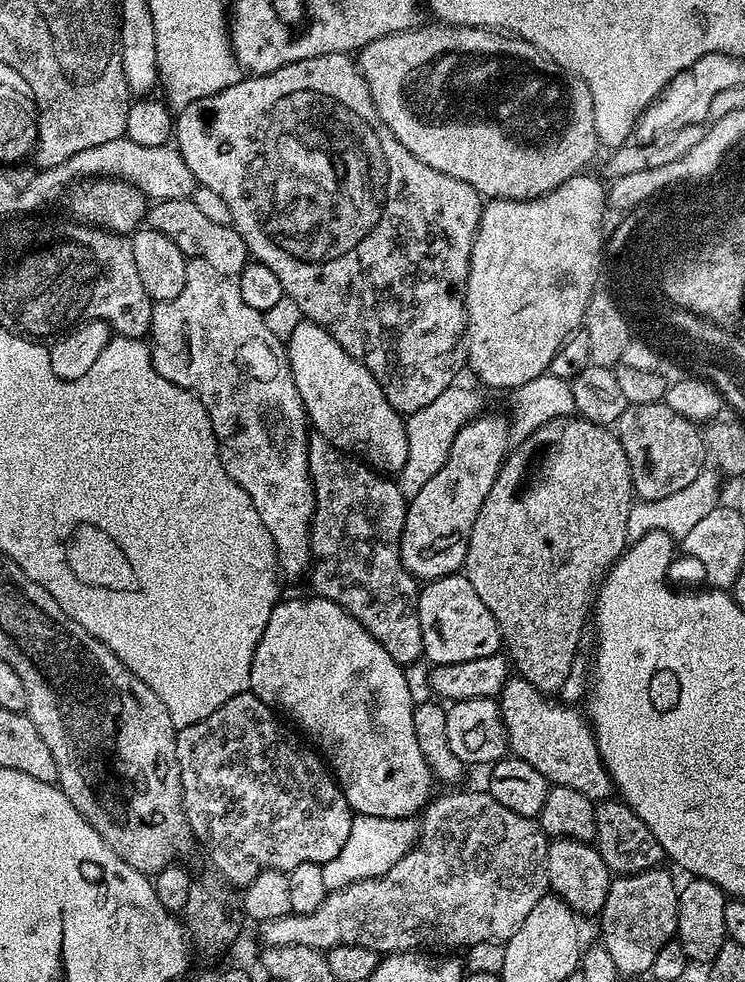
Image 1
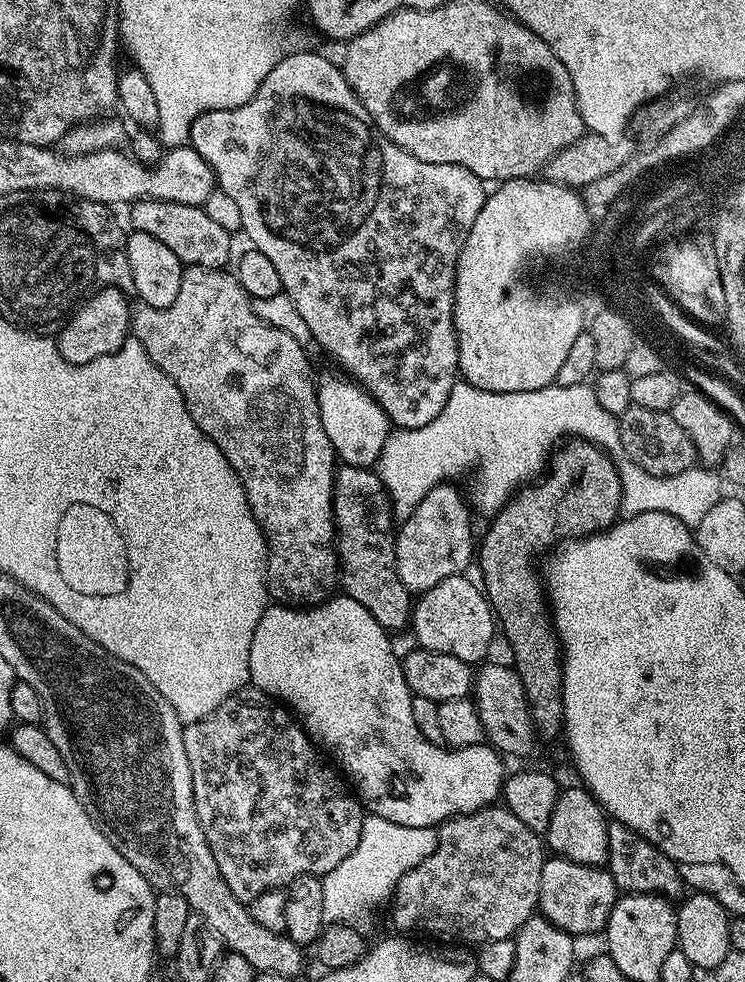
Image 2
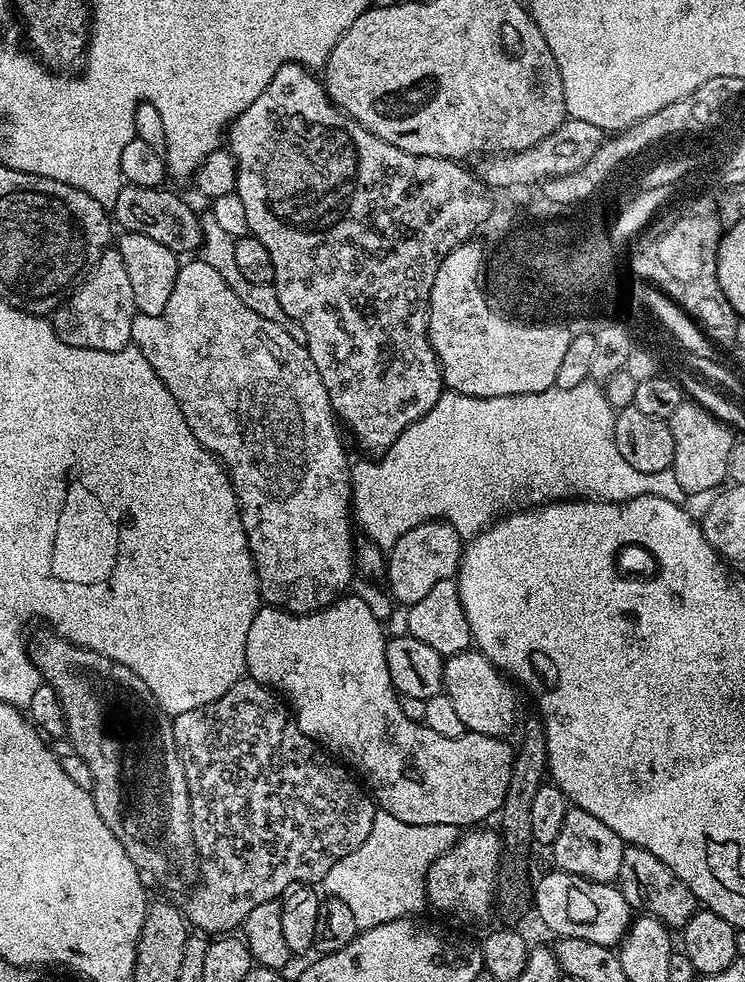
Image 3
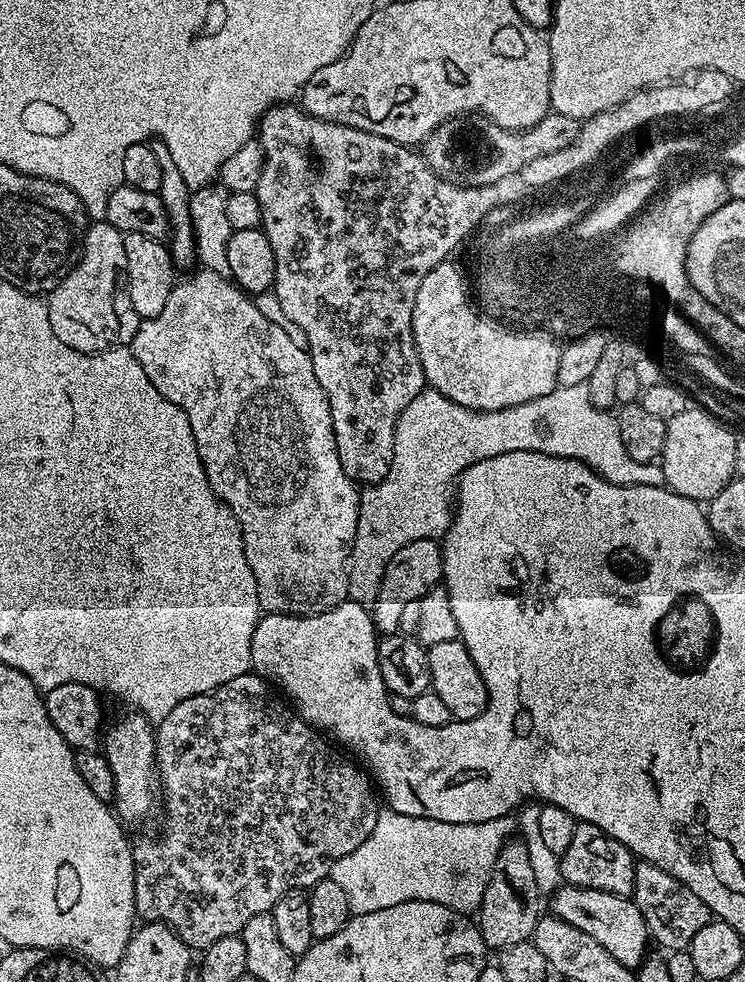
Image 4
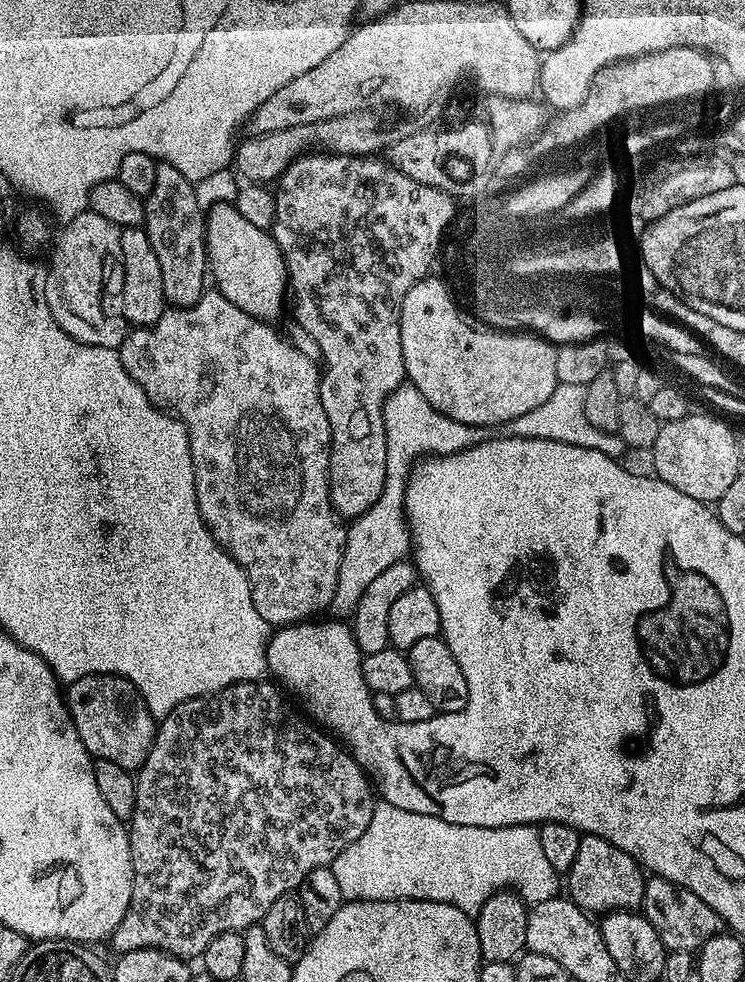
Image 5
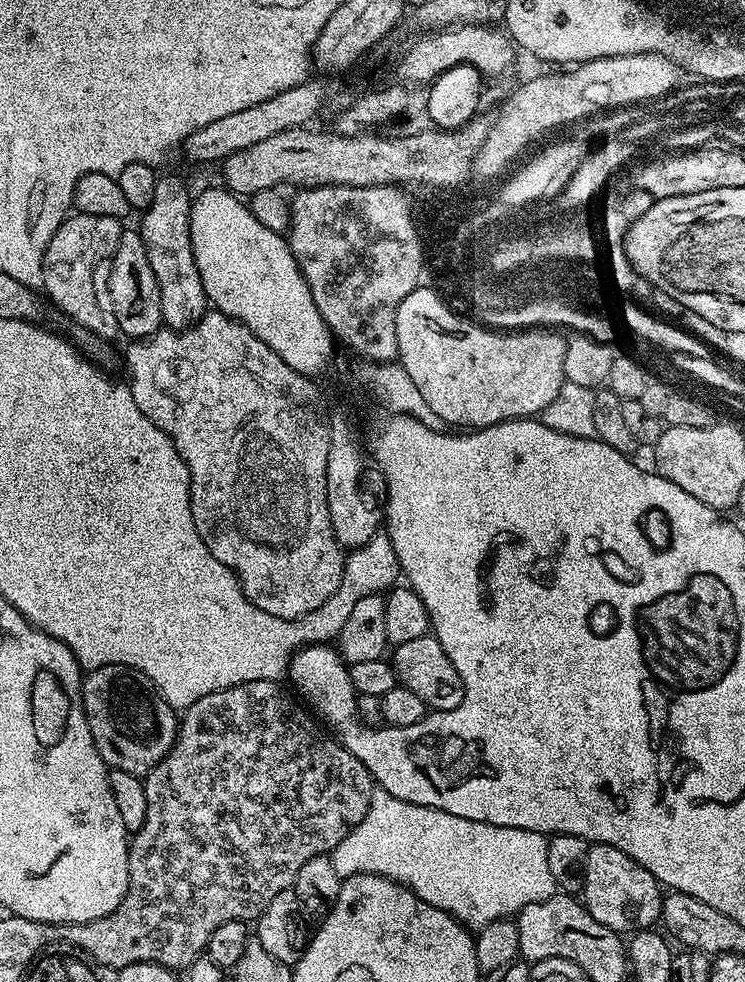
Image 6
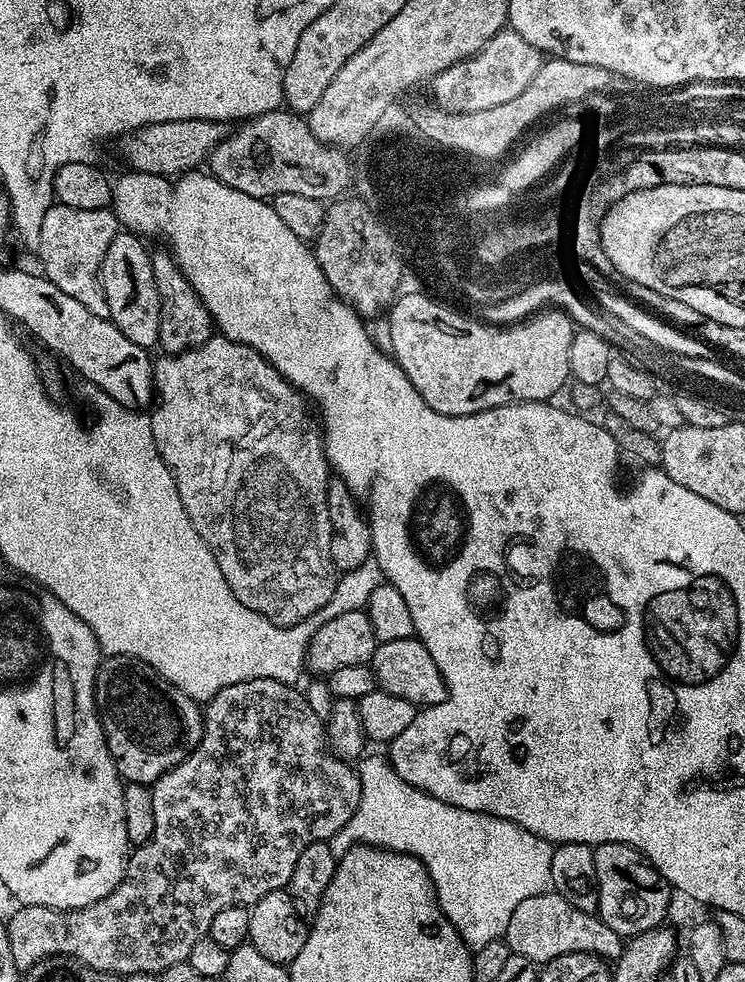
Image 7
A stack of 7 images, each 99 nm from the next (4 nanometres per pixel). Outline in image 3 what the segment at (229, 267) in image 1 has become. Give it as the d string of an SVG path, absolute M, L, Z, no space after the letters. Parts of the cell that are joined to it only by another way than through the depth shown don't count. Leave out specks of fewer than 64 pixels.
M125 183L117 194L111 211L114 213L115 223L123 231L154 238L154 242L162 242L162 246L166 246L171 252L195 253L201 246L201 217L178 193L171 192L168 186L151 188Z

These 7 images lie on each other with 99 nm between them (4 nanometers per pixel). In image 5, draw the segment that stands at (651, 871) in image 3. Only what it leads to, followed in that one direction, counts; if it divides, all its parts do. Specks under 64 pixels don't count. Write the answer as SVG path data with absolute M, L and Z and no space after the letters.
M649 875L644 882L643 900L640 903L642 915L658 930L658 938L662 938L668 952L695 953L707 940L721 935L722 921L720 915L698 894L690 894L690 890L679 888L674 882L663 880L660 876Z

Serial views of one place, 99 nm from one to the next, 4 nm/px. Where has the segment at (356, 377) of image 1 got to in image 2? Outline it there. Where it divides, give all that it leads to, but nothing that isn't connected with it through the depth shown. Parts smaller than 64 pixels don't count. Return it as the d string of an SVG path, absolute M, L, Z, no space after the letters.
M343 375L319 377L316 386L318 414L322 418L322 430L330 438L330 446L336 451L340 464L359 468L372 468L386 446L390 421L380 404L355 380Z

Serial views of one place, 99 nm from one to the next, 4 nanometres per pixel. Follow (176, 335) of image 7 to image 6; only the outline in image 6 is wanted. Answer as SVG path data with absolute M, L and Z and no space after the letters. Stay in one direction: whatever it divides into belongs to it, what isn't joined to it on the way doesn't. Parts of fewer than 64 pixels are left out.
M157 175L154 186L154 198L150 198L147 208L143 209L138 225L142 242L146 246L146 258L150 258L150 270L154 270L154 278L158 282L162 324L165 329L174 332L185 332L209 311L208 295L202 286L202 274L198 274L198 262L194 260L194 250L190 242L190 210L192 209L193 193L176 176Z

